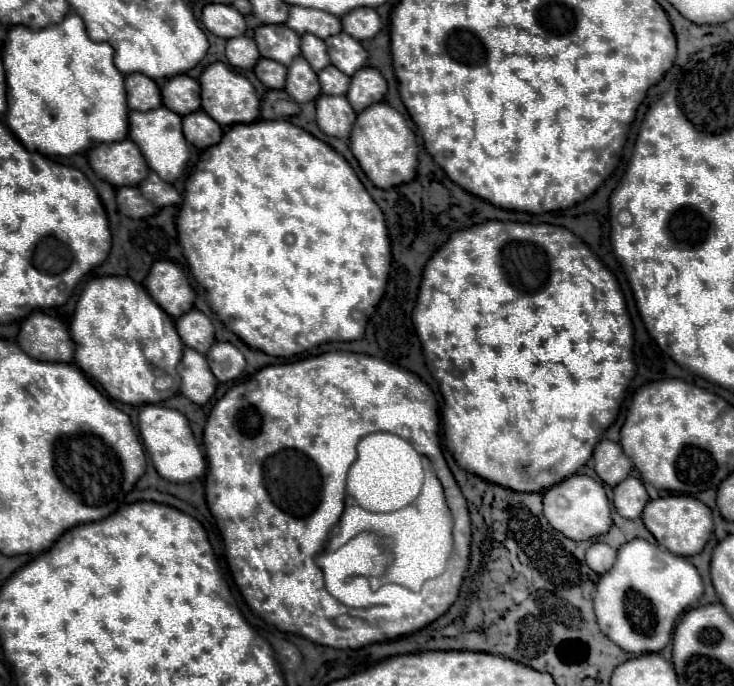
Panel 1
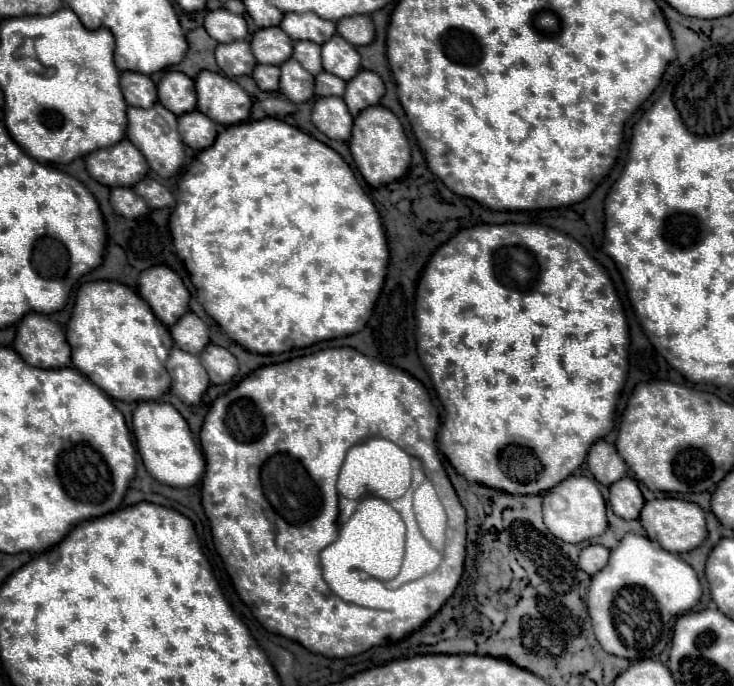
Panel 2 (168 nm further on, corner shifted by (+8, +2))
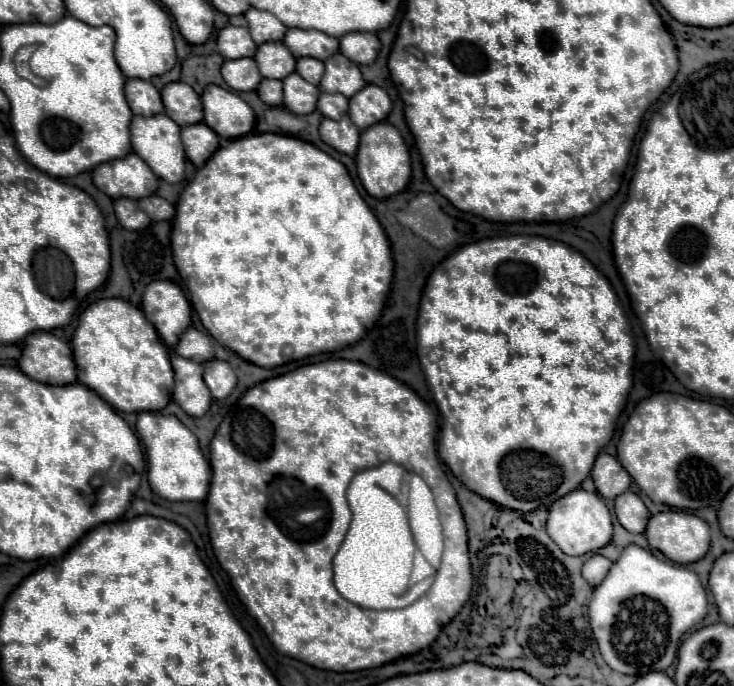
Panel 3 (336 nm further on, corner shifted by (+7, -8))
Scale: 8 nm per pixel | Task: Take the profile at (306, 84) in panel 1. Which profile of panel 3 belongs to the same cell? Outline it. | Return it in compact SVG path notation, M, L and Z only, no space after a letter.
M290 73L284 79L284 107L296 115L306 115L316 109L320 89L306 83L298 73Z

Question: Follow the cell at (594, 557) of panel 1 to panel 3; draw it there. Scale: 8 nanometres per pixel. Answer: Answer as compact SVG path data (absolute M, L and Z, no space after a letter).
M592 555L592 557L584 563L584 567L582 567L582 577L584 577L592 587L596 587L596 585L600 585L600 583L604 581L606 573L610 571L610 567L612 567L612 561L610 561L610 559L606 559L604 555Z

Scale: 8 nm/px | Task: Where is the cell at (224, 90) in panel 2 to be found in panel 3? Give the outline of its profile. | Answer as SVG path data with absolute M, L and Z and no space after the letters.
M218 85L206 87L202 93L204 123L224 139L236 139L252 133L254 111L236 93Z

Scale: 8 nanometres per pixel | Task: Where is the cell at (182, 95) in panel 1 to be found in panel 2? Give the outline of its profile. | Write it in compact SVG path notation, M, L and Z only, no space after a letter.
M169 71L157 85L159 103L165 105L171 113L181 115L195 109L195 85L193 79L179 71Z

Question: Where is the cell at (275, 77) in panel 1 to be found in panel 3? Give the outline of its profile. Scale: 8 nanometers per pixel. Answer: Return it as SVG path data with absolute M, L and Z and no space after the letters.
M262 79L258 87L258 97L270 107L280 107L282 105L282 81Z

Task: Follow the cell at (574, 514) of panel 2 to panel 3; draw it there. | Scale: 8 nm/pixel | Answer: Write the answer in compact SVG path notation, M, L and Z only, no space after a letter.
M574 489L550 505L550 517L548 517L546 529L548 529L548 535L554 539L554 543L558 543L558 547L566 551L566 555L584 555L610 543L612 517L598 493Z

